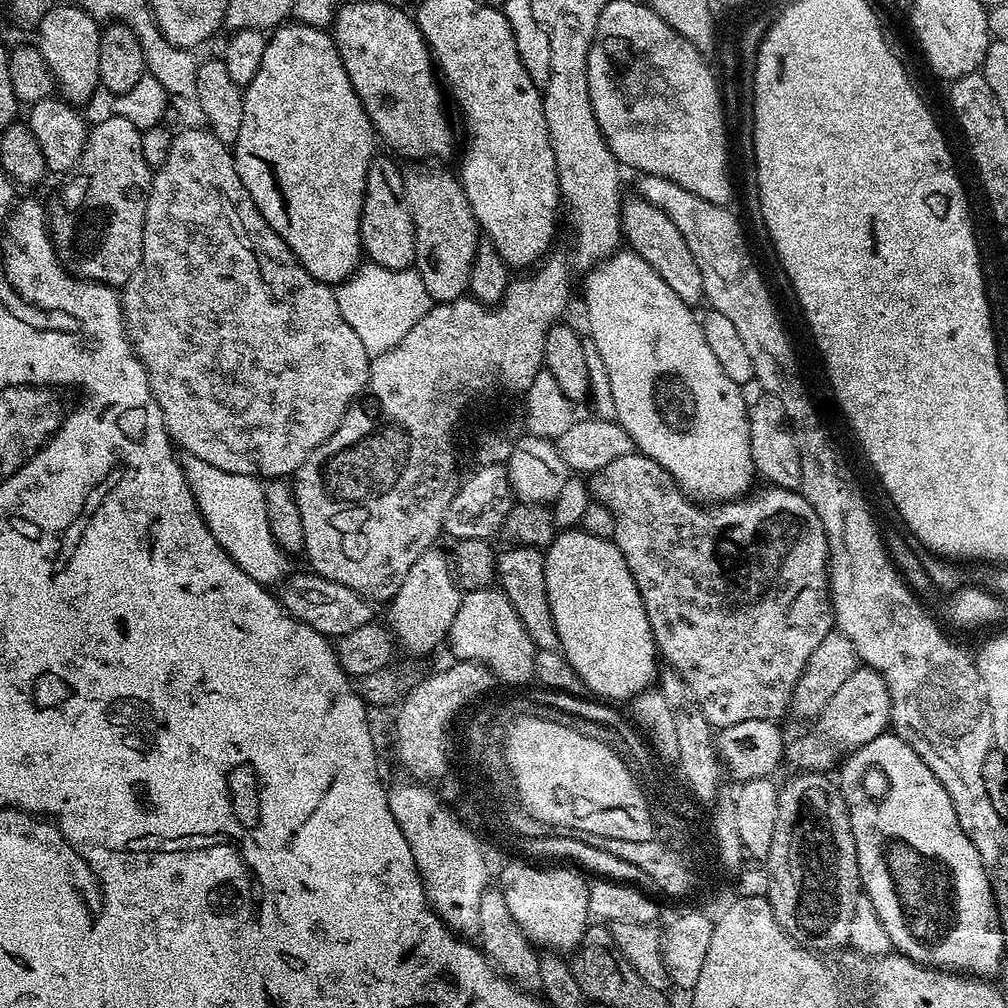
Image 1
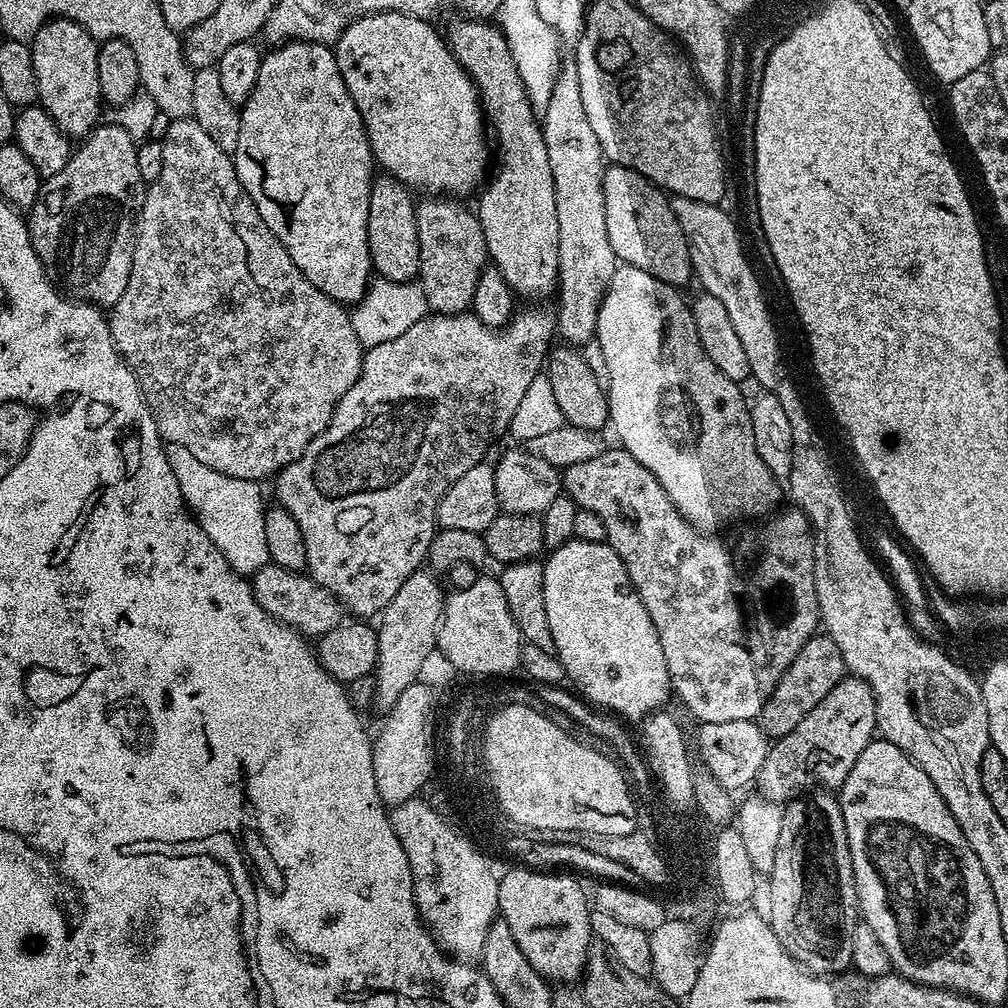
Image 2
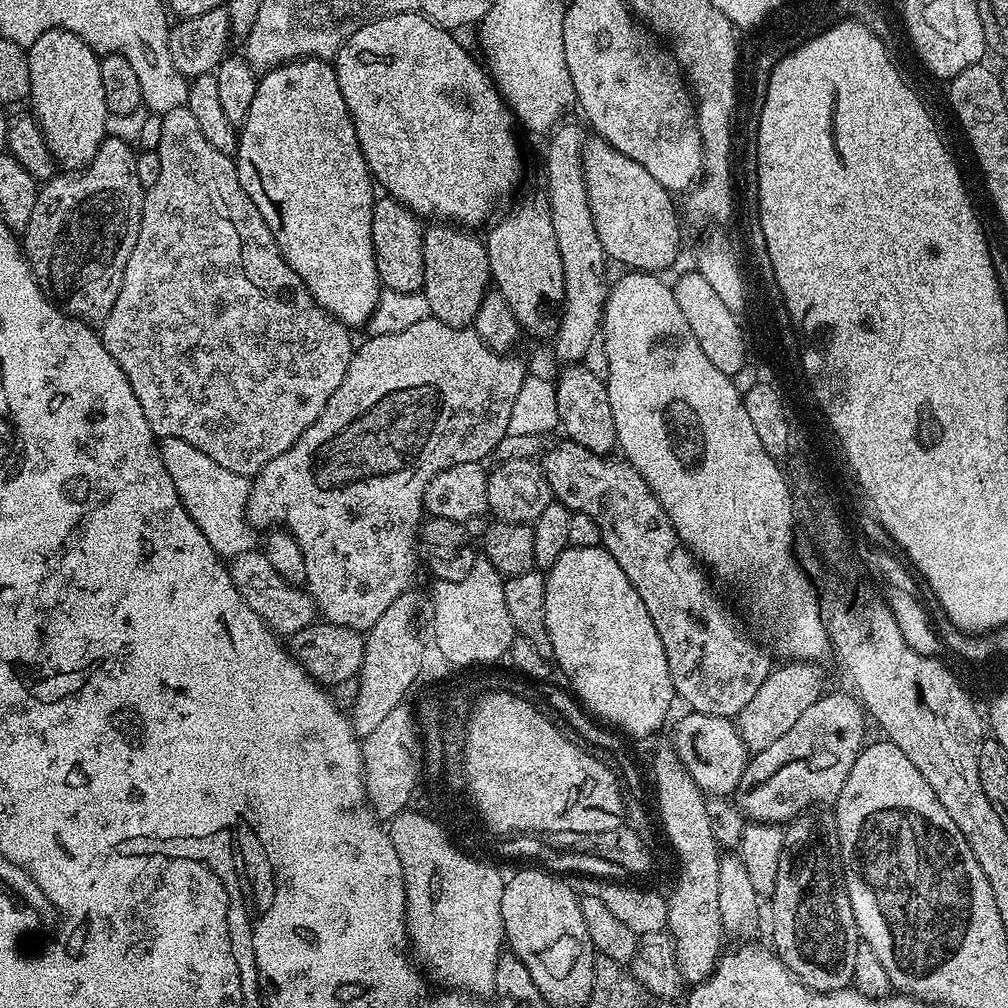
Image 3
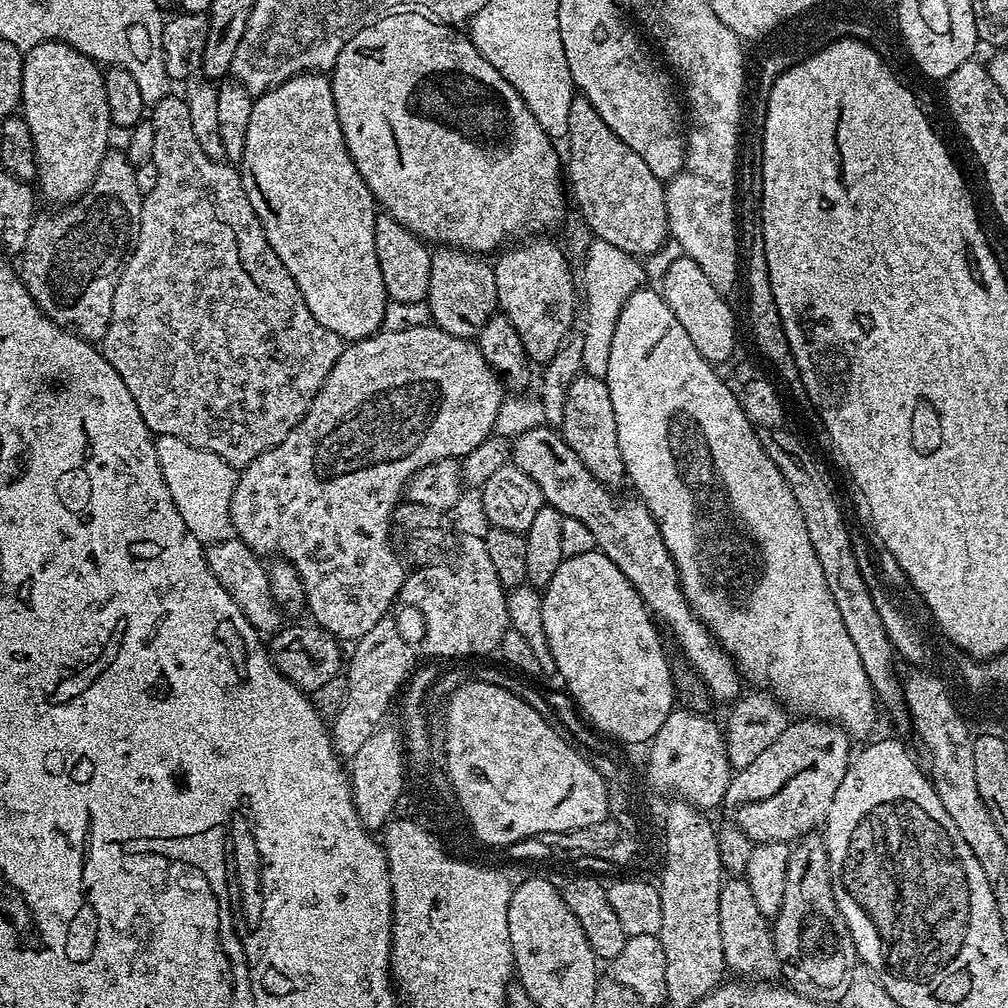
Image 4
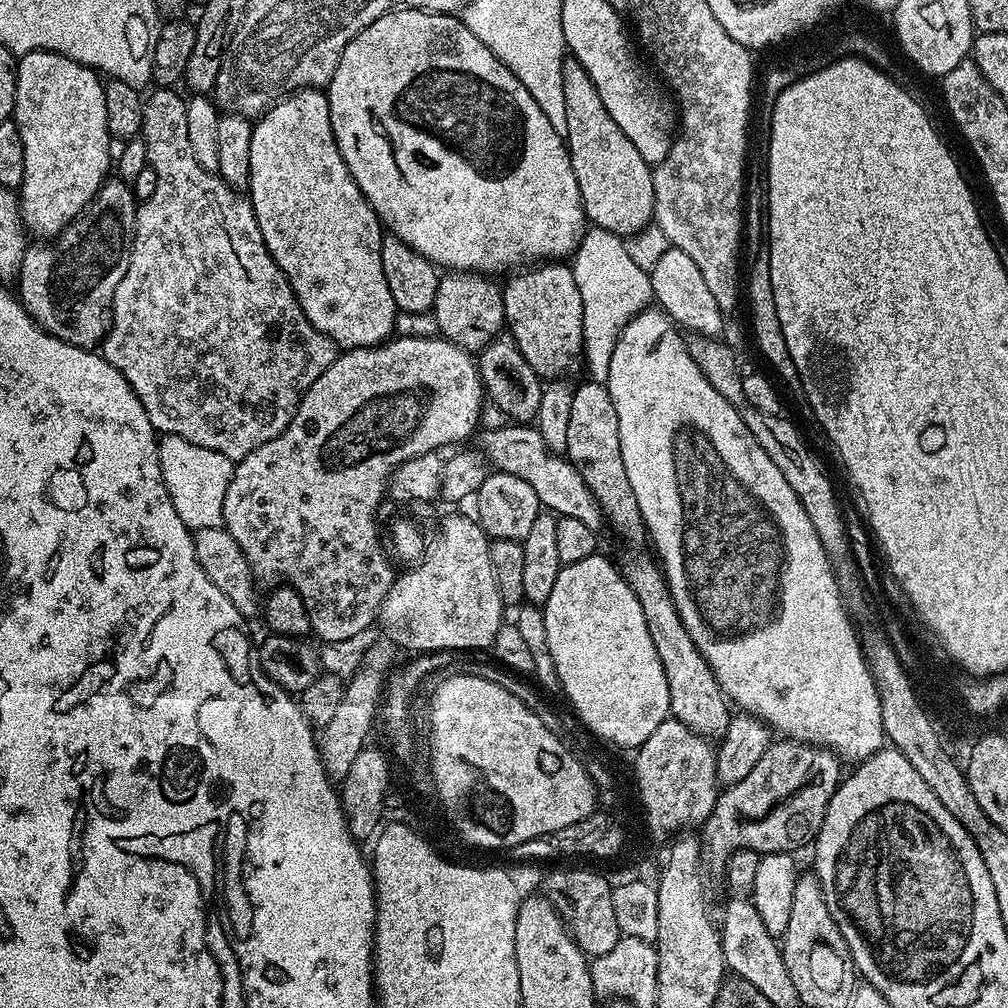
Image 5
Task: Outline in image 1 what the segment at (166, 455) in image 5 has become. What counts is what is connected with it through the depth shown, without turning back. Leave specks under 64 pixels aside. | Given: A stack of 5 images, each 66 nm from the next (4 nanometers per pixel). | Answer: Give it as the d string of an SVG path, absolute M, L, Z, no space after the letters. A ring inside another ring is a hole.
M184 452L179 461L194 494L194 502L222 550L226 550L228 557L246 570L254 582L265 586L279 585L286 576L286 553L274 542L274 534L270 534L264 484L255 476L226 474L226 470L218 470L218 466L210 466L210 462L202 462L202 458L194 458L189 452Z

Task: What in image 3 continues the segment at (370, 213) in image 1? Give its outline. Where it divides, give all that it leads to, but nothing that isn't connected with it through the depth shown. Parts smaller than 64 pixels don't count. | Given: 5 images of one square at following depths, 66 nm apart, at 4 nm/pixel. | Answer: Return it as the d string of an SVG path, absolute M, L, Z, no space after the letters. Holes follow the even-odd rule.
M384 194L377 199L372 208L370 234L374 242L374 262L378 266L381 285L390 292L419 292L424 286L424 230L421 217L411 212L406 205Z

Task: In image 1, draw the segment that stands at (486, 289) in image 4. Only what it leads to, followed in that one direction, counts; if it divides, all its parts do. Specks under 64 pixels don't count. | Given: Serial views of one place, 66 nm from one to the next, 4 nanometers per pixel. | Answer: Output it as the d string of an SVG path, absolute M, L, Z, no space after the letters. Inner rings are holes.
M408 166L404 173L404 197L408 199L408 208L412 212L414 222L414 265L422 283L426 286L426 294L438 304L449 304L468 292L470 282L470 266L474 266L474 254L482 242L480 223L474 218L474 210L470 210L470 202L466 202L464 187L460 185L455 171L447 172L440 166Z

